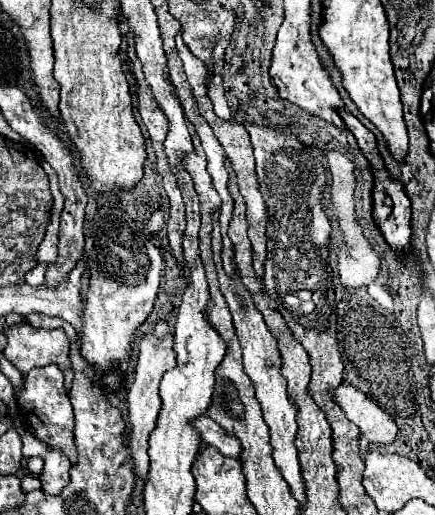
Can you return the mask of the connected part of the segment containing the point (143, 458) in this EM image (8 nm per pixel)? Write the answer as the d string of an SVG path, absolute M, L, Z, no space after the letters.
M159 321L155 325L155 331L147 337L141 339L139 343L139 357L137 357L137 367L135 367L135 379L133 385L127 391L127 411L129 411L129 425L131 425L131 435L127 441L129 457L133 461L133 473L135 477L147 481L149 477L149 465L147 465L147 441L153 429L157 427L157 413L161 411L161 397L159 397L159 381L165 371L173 369L175 365L175 353L173 353L173 329L169 327L167 321Z

